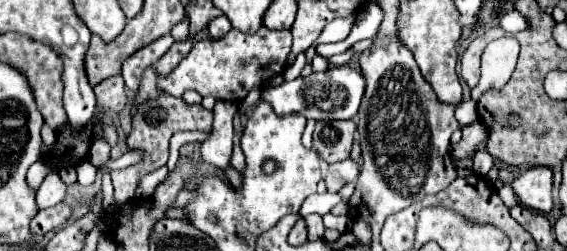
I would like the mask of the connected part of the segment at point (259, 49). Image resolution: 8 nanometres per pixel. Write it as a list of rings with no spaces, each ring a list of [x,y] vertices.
[[[261,26],[255,34],[243,34],[239,30],[229,30],[227,36],[213,40],[199,40],[191,52],[181,60],[181,64],[167,76],[157,78],[157,74],[147,70],[141,80],[141,90],[135,94],[133,104],[155,98],[159,92],[173,96],[183,96],[185,90],[195,90],[201,96],[213,96],[215,100],[241,102],[253,88],[263,88],[277,74],[283,74],[283,64],[291,50],[291,32],[289,30],[269,30]]]

